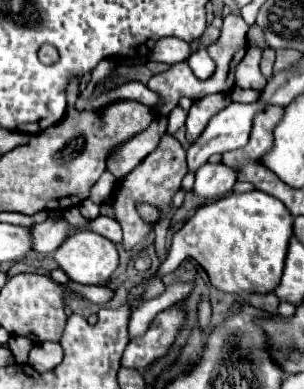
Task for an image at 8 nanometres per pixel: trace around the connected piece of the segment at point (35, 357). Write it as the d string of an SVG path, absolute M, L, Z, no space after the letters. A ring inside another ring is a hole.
M58 342L52 344L36 344L30 350L30 358L28 364L38 370L38 372L50 372L52 368L56 368L62 362L62 348Z

